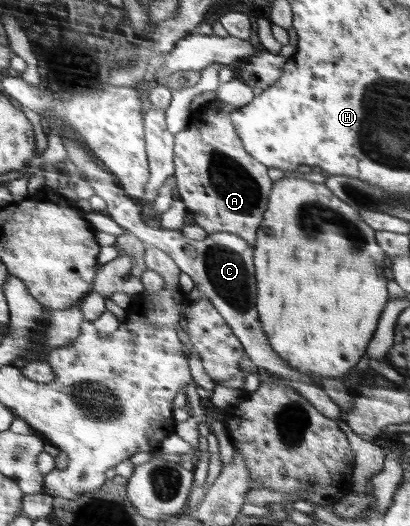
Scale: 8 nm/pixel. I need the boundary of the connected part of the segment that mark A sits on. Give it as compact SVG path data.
M219 103L200 109L198 117L190 120L185 131L175 134L175 174L179 198L194 216L195 224L200 225L208 234L228 232L239 235L244 241L254 245L258 231L262 227L264 213L270 203L274 183L266 165L256 161L248 154L238 135L230 113L222 112Z

